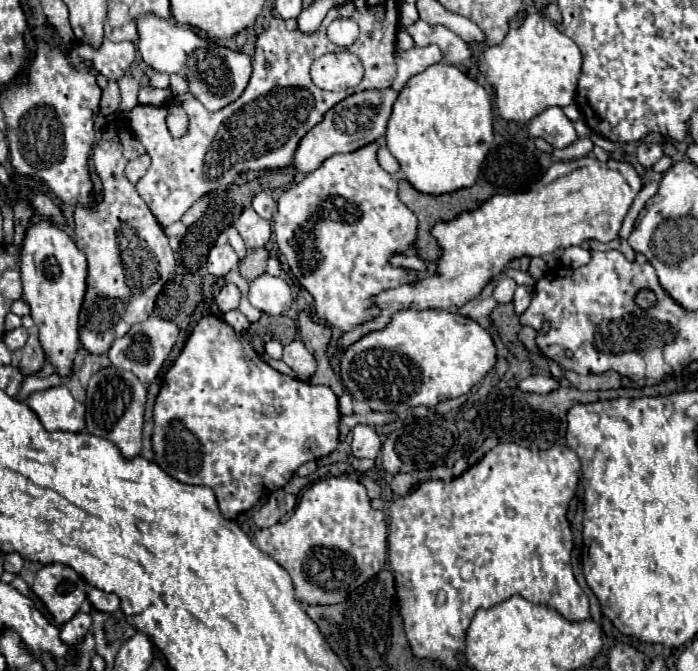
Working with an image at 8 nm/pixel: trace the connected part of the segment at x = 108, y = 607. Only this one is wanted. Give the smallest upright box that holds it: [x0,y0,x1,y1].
[87,588,119,612]

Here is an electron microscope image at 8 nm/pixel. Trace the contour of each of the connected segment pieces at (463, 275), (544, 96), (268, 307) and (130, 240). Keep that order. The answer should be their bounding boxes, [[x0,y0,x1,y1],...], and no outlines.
[[339,156,642,348],[465,14,581,122],[249,274,293,316],[75,118,177,354]]

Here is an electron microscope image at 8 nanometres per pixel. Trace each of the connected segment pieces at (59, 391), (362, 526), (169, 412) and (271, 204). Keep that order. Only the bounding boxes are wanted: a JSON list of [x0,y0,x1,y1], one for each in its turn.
[[27,386,85,432],[255,476,387,606],[153,312,339,518],[253,192,275,220]]

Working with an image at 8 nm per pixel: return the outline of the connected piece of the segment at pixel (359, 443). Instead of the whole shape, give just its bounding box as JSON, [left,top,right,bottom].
[351,424,381,458]

